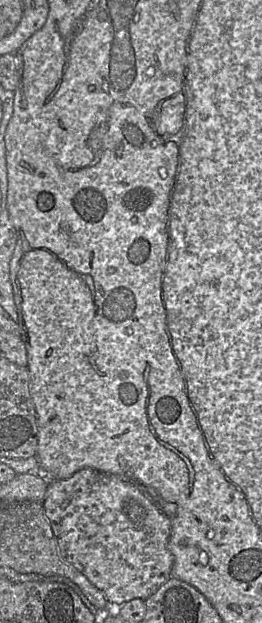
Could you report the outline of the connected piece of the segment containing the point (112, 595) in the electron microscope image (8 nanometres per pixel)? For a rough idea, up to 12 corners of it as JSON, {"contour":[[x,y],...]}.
{"contour":[[85,468],[42,503],[62,559],[110,605],[171,578],[170,519]]}

